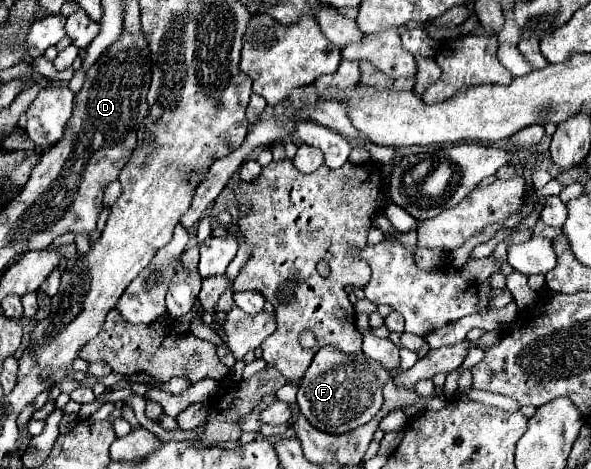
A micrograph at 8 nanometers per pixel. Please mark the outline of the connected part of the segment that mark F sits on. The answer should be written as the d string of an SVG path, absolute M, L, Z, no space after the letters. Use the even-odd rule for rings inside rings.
M323 346L299 384L297 404L301 414L319 430L329 434L345 434L359 426L365 426L383 404L383 386L391 378L391 372L379 362L365 358L363 352L349 356L335 346Z

